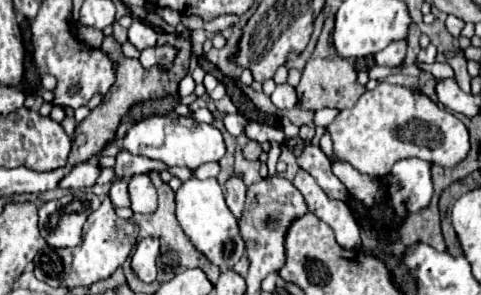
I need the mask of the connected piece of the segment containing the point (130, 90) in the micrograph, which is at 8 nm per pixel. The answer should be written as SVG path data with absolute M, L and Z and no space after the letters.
M178 31L178 33L164 33L166 35L166 43L174 43L176 49L178 49L178 57L176 57L176 63L170 71L164 71L164 75L158 71L158 73L150 73L146 71L138 59L130 59L126 57L122 51L120 51L120 43L110 35L110 37L104 37L104 43L102 43L102 49L110 55L110 59L114 59L114 65L116 65L116 83L110 87L110 91L104 95L102 103L90 111L90 115L76 127L74 131L74 137L72 137L72 149L70 149L70 155L68 155L68 163L70 165L78 165L82 161L88 161L90 157L94 157L110 139L116 137L116 129L120 125L120 119L122 115L134 105L134 103L140 103L140 101L146 101L146 99L152 99L152 97L158 97L158 87L160 87L160 97L168 95L168 93L174 93L178 91L178 83L186 77L188 73L188 65L190 65L190 55L192 55L192 39L190 39L190 31Z

